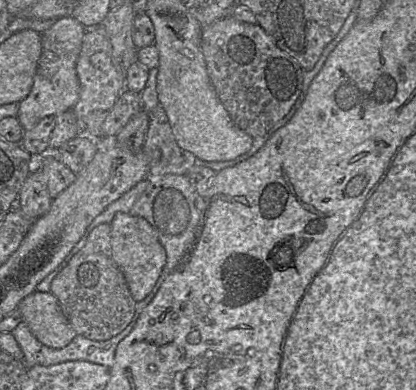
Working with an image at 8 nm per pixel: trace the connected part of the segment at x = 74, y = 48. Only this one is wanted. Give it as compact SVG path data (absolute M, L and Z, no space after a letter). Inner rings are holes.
M71 16L62 17L41 34L41 56L29 95L19 102L16 118L24 131L32 129L41 119L72 110L79 98L80 84L76 65L86 28Z

